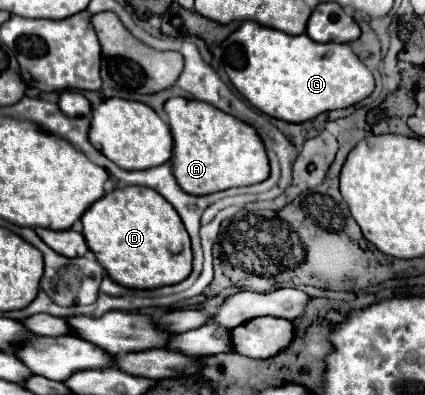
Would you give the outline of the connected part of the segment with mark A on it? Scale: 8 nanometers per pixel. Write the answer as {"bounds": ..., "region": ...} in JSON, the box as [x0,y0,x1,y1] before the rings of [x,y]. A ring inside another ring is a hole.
{"bounds":[164,97,268,195],"region":[[[172,97],[166,101],[164,109],[174,139],[174,177],[182,191],[190,195],[210,195],[268,179],[268,157],[256,129],[196,99]]]}

